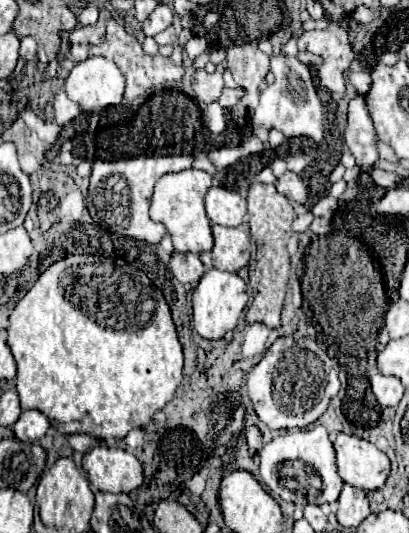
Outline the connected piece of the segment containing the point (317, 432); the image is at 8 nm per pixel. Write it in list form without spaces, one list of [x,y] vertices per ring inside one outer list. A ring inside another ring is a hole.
[[[312,424],[312,426],[308,426],[308,428],[292,430],[292,432],[288,432],[286,436],[276,436],[276,438],[264,448],[264,456],[266,456],[268,450],[270,450],[270,452],[274,450],[274,452],[278,454],[278,460],[302,460],[304,464],[312,466],[312,468],[320,474],[320,478],[322,478],[322,482],[324,482],[324,492],[322,492],[324,498],[326,498],[330,504],[334,504],[334,502],[338,500],[338,494],[340,494],[344,482],[342,482],[342,478],[338,476],[338,470],[336,470],[336,452],[334,452],[334,446],[332,446],[332,442],[330,442],[328,432],[326,432],[324,426]]]

